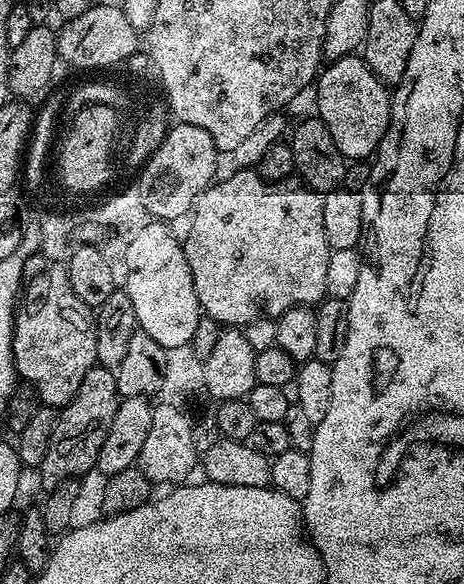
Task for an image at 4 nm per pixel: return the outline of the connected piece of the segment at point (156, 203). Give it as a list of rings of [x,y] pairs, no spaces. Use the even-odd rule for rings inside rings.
[[[185,122],[173,125],[173,127],[172,131],[167,131],[163,135],[156,150],[149,155],[139,171],[141,174],[138,185],[141,188],[142,204],[145,205],[151,217],[156,220],[173,220],[172,218],[180,218],[183,214],[184,217],[191,215],[192,207],[200,199],[200,193],[212,185],[217,177],[216,157],[218,157],[218,151],[210,132],[202,132],[202,128]]]

